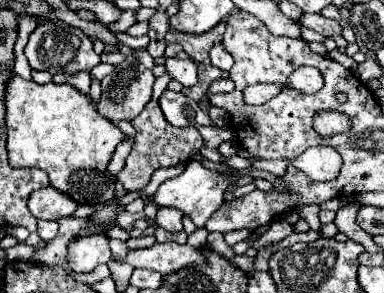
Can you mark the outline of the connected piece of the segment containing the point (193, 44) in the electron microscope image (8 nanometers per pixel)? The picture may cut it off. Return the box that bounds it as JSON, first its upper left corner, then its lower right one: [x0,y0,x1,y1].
[165,24,225,64]

